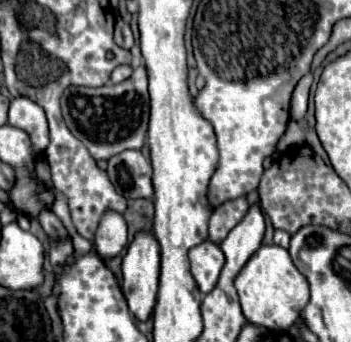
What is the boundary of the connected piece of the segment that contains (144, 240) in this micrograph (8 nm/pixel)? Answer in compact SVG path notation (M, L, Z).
M139 232L123 258L123 296L139 322L149 320L159 286L159 244L155 236Z

